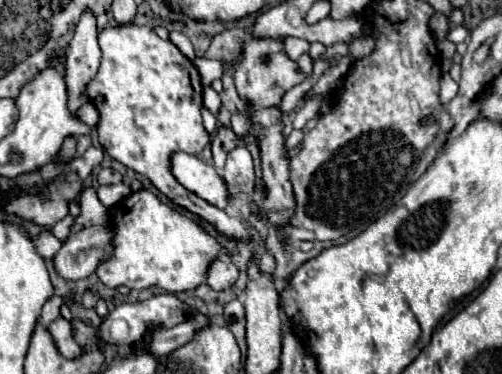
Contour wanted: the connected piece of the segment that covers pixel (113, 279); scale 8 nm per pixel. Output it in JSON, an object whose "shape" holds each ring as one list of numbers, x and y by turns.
{"shape":[[148,190,130,194,126,200,116,204,110,214,114,218,112,228,116,232,114,252,110,260,102,262,96,270,98,278,110,288,124,284,138,290,150,286,160,286,166,292,194,290,206,280,208,266,220,254,226,254,224,246,192,218,160,202,160,198]]}

